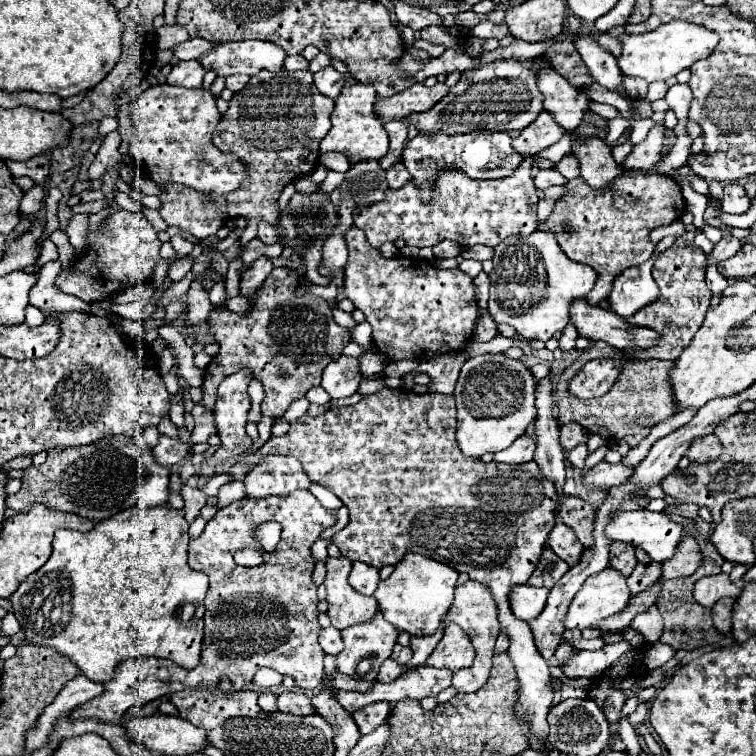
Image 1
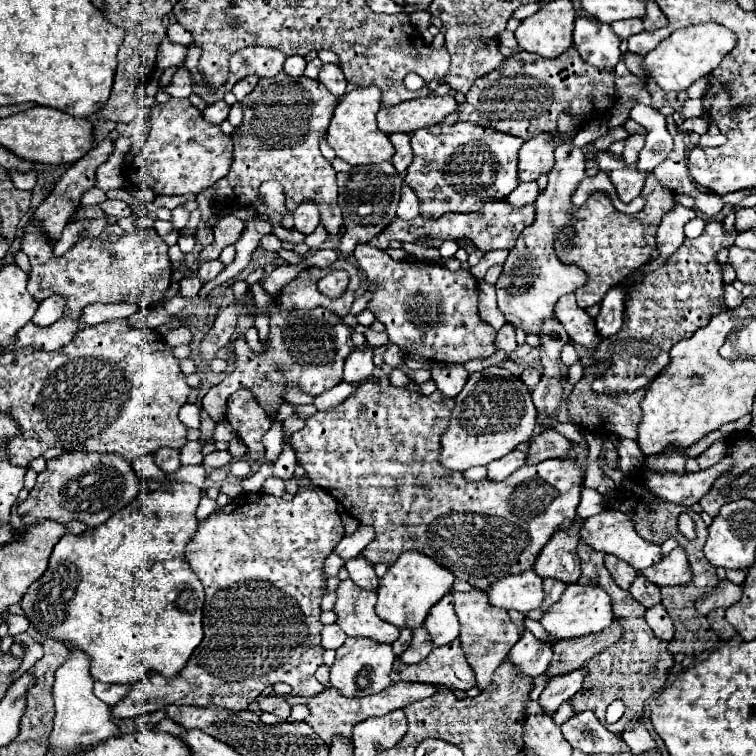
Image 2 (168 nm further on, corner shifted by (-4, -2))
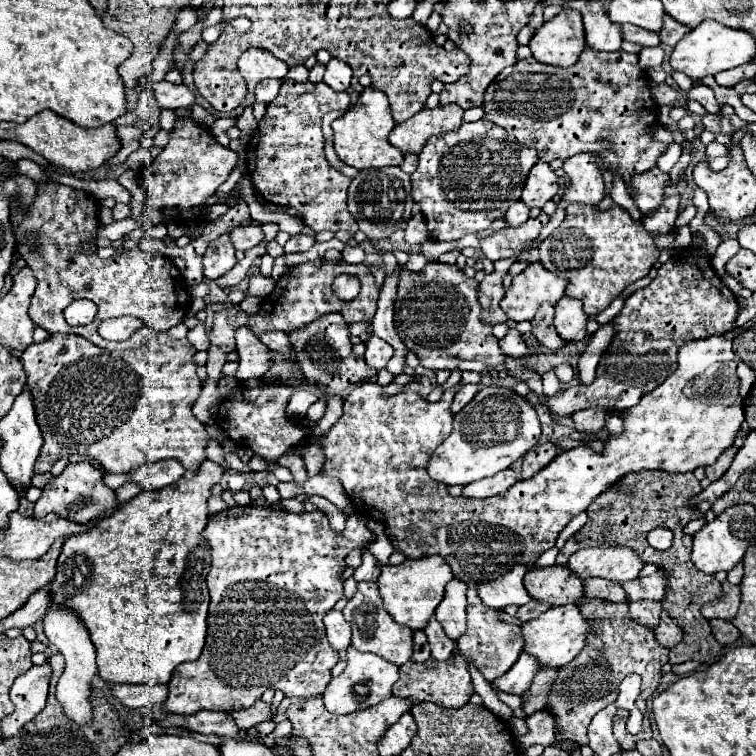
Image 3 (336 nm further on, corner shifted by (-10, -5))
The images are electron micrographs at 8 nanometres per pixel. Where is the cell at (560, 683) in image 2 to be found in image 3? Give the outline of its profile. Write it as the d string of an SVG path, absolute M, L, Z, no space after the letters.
M542 708L538 712L534 712L530 718L526 718L526 724L528 724L528 734L518 738L518 744L522 748L528 748L528 746L534 746L534 744L542 744L542 746L550 746L554 744L556 736L554 736L554 730L556 730L556 716L550 708Z

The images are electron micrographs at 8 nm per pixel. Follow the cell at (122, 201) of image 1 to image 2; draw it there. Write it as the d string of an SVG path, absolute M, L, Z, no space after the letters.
M97 187L86 191L81 198L81 205L98 205L106 200L106 194Z

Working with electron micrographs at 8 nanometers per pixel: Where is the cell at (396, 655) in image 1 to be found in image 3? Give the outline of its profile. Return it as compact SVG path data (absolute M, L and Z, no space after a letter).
M430 618L426 628L424 628L426 636L428 636L428 642L430 642L430 650L432 650L432 658L434 660L448 660L450 654L454 652L456 648L456 642L452 642L444 632L442 632L442 626L438 624L438 620Z

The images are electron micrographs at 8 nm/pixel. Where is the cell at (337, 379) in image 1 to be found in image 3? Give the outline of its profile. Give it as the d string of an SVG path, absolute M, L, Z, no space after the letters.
M372 334L366 340L366 354L364 354L364 358L366 358L366 364L370 368L382 370L392 356L394 356L394 348L390 344L386 344L384 340L380 340L378 336Z

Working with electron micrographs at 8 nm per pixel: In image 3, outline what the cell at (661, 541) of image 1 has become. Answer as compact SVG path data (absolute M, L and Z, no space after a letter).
M600 544L574 552L568 560L568 566L582 580L602 576L608 580L626 582L640 574L644 562L636 550L624 544Z

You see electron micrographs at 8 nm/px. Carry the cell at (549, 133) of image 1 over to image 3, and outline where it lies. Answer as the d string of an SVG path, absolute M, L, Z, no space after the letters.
M538 160L526 178L526 184L522 190L522 200L530 208L534 208L534 206L542 208L546 204L546 200L550 200L558 194L560 188L562 186L558 182L558 174L550 168L548 162Z

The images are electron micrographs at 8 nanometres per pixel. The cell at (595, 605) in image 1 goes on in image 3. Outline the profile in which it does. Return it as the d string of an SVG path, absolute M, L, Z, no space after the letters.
M562 604L562 606L552 606L546 610L542 616L526 622L522 626L524 634L524 650L530 652L532 656L538 658L540 666L564 666L572 658L578 656L578 652L586 644L588 632L592 632L594 620L586 620L578 608L578 604Z

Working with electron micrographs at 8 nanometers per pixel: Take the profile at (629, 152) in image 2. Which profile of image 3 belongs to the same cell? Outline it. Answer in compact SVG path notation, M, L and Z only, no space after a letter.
M584 48L578 62L570 68L554 68L540 64L536 58L518 60L516 64L504 68L484 94L484 118L502 126L508 136L516 138L520 144L538 150L542 160L552 162L554 158L566 160L568 156L580 152L602 154L604 168L618 168L626 182L632 174L646 172L656 166L658 154L666 144L656 142L650 136L650 126L658 120L658 106L654 104L644 70L638 66L638 56L624 50L618 52L596 52Z

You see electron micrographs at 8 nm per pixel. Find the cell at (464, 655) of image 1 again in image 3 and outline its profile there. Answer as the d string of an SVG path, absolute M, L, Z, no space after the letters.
M454 650L452 656L444 662L436 662L436 660L426 660L426 662L406 662L400 666L400 678L394 684L394 696L402 696L402 698L412 698L414 702L436 702L442 704L446 708L460 708L462 704L466 704L470 700L470 696L474 694L474 686L472 686L472 678L468 672L468 662L464 660L464 656Z

